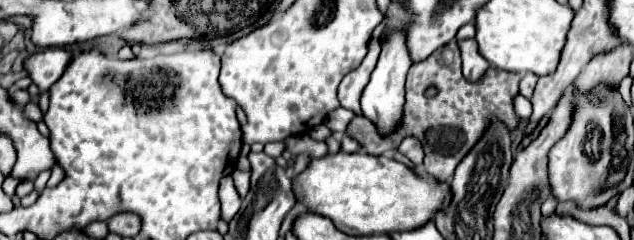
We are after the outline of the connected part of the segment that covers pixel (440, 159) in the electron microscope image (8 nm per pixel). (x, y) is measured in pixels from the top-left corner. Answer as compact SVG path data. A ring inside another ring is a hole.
M451 40L447 46L435 50L431 58L425 58L423 62L417 62L409 68L405 84L407 102L403 114L403 130L399 130L395 138L379 138L379 134L375 134L375 128L371 126L371 122L367 122L365 116L355 116L347 126L347 134L355 138L367 154L373 156L387 154L389 148L399 146L403 136L413 134L421 140L425 148L425 172L437 182L451 182L457 164L471 150L471 146L475 146L477 138L481 138L483 130L487 128L487 118L491 114L503 120L511 130L517 126L519 118L513 110L513 96L519 92L519 78L519 74L491 68L489 76L483 78L483 82L467 82L461 74L459 46L455 40ZM431 86L437 90L437 94L433 98L427 98L425 92Z

